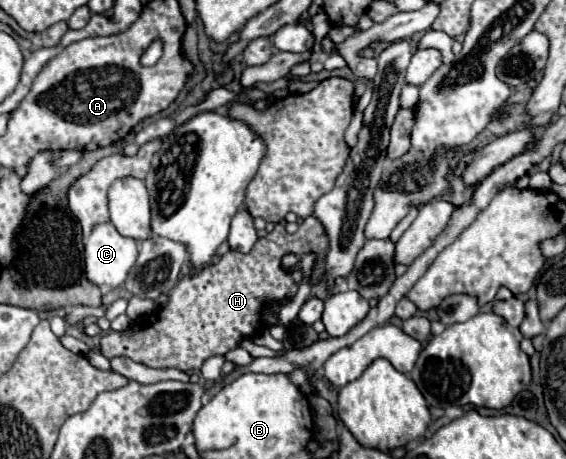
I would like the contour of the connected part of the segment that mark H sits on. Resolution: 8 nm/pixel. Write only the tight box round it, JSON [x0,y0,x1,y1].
[101,216,329,372]

